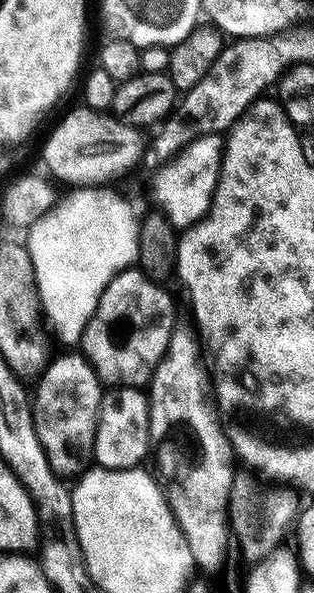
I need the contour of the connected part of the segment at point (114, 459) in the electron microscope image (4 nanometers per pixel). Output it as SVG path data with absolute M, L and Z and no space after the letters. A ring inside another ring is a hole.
M135 386L109 388L102 396L98 413L97 435L94 440L93 458L103 469L137 468L148 454L149 446L149 398Z

